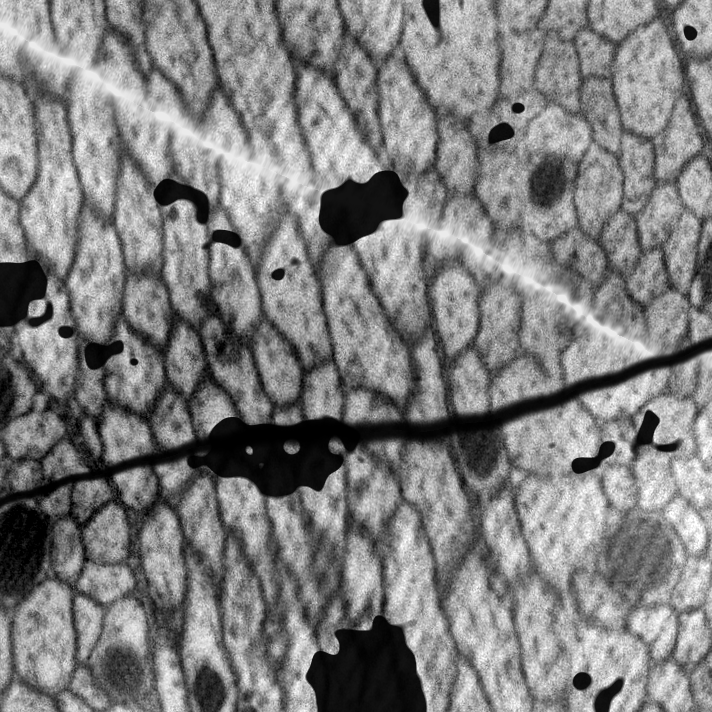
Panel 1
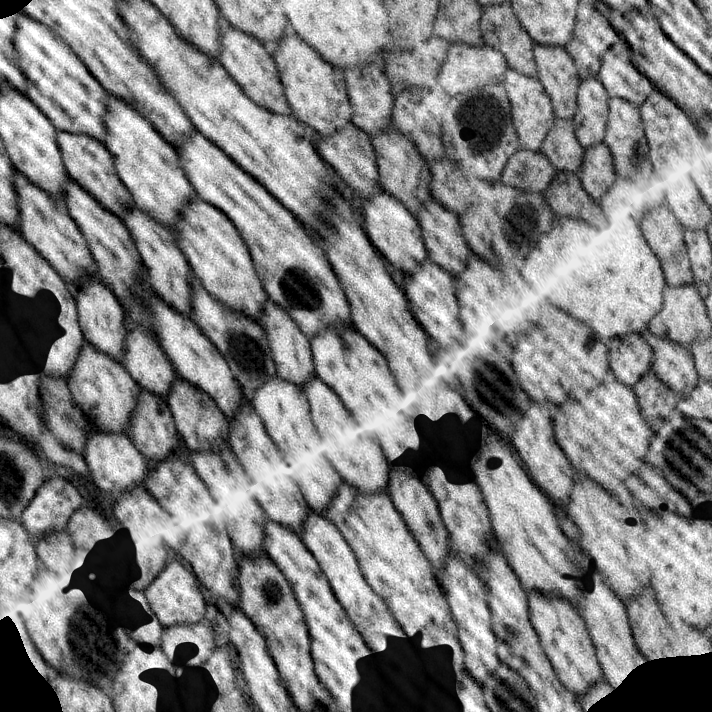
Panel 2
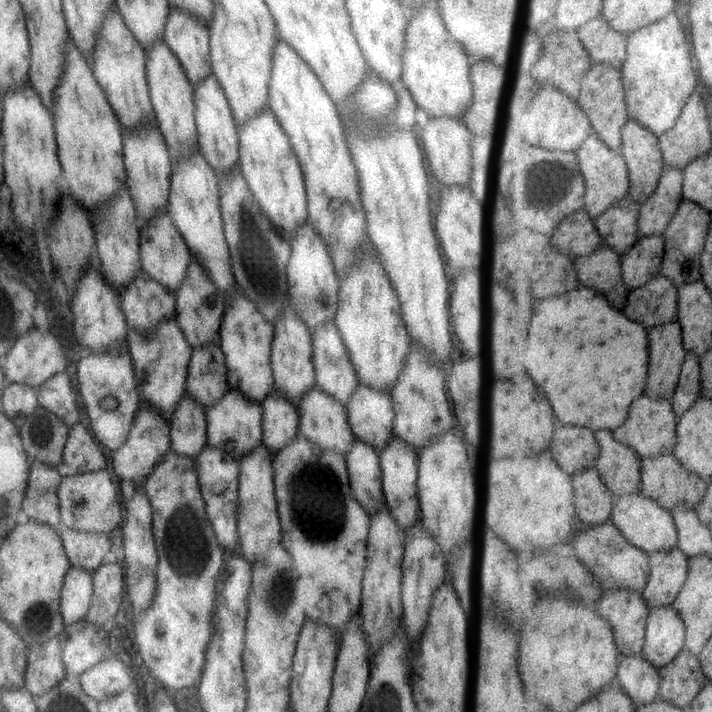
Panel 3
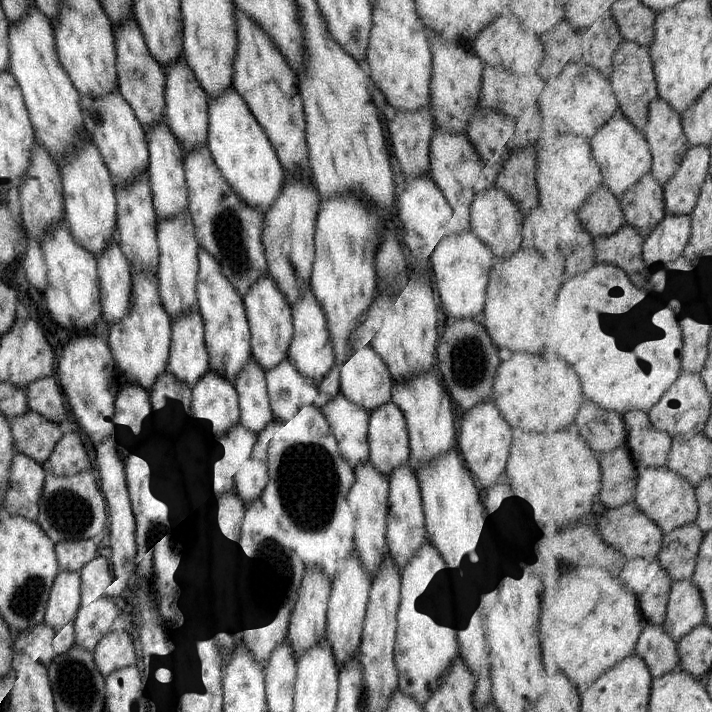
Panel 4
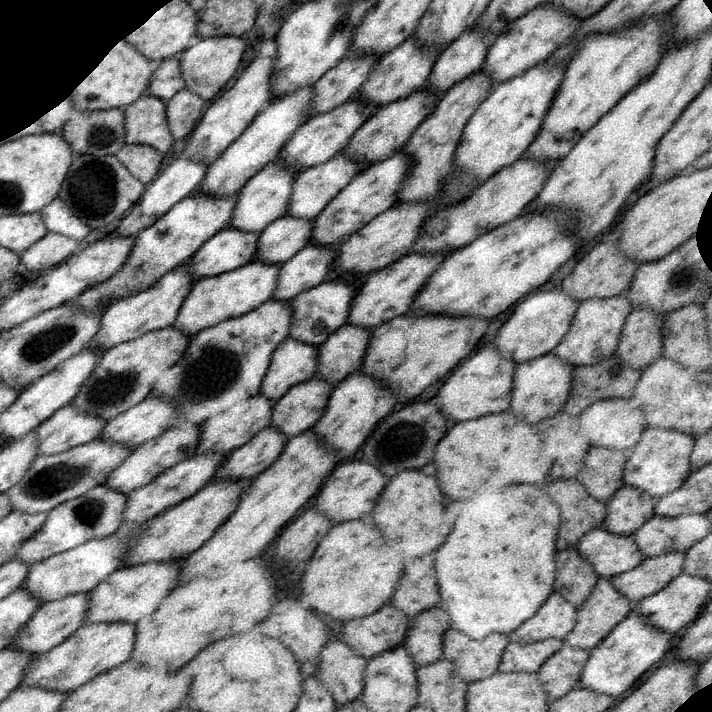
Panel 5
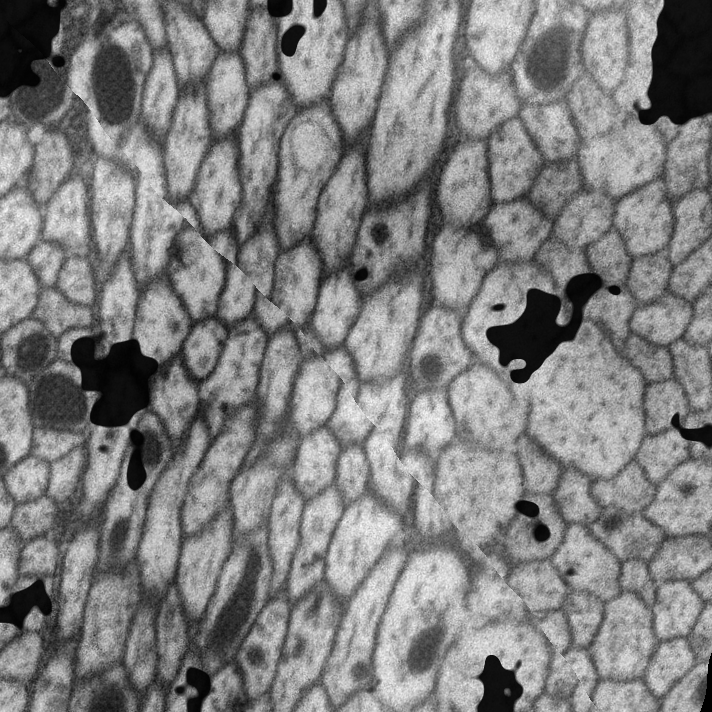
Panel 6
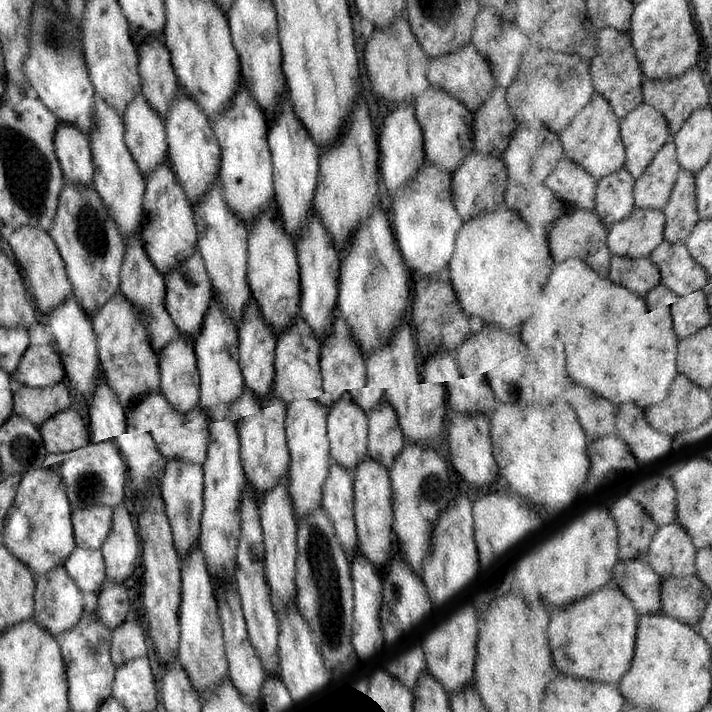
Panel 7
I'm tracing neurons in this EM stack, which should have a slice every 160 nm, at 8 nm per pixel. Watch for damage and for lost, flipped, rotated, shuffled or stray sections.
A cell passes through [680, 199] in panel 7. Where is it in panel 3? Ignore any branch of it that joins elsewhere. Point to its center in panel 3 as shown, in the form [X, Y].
[689, 233]

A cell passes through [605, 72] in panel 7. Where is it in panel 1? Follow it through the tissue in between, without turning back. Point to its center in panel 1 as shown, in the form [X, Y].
[600, 107]

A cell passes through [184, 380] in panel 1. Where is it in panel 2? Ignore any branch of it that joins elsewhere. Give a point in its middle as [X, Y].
[146, 363]

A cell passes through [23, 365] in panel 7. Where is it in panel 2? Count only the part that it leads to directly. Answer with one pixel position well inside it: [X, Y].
[86, 528]

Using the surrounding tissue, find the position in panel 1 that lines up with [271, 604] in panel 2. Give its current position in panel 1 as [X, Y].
[195, 558]

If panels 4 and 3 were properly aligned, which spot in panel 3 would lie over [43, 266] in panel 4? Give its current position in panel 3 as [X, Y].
[59, 256]

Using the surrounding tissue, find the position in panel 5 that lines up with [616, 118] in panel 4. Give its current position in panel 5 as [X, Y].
[680, 453]

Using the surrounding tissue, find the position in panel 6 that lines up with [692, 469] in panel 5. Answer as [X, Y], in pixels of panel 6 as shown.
[677, 217]

